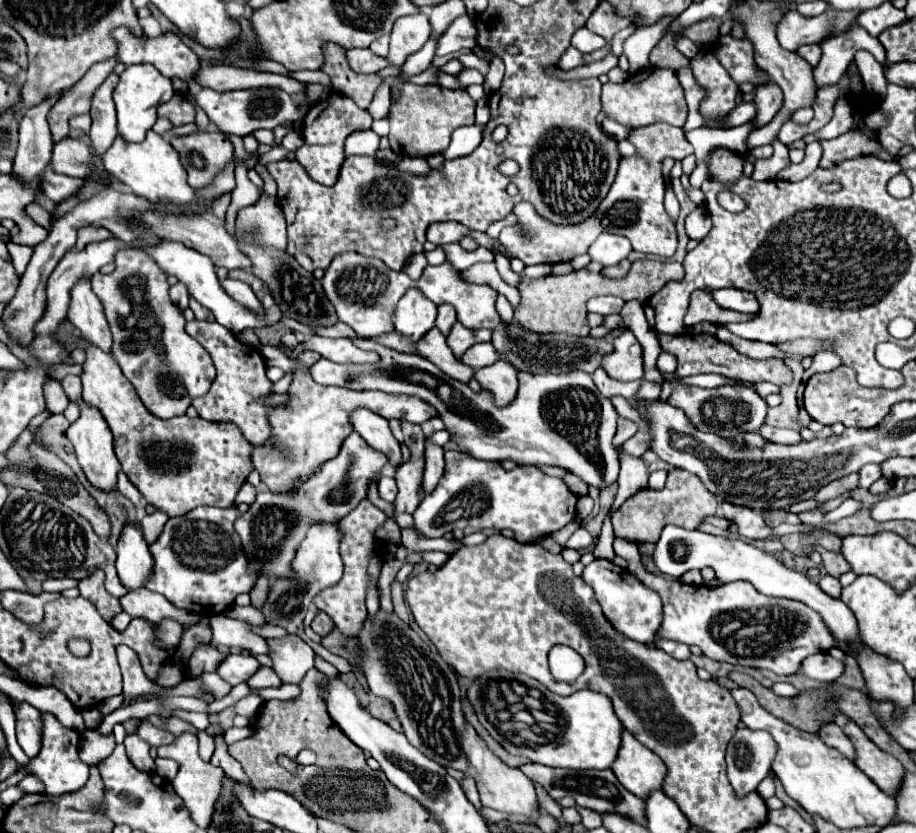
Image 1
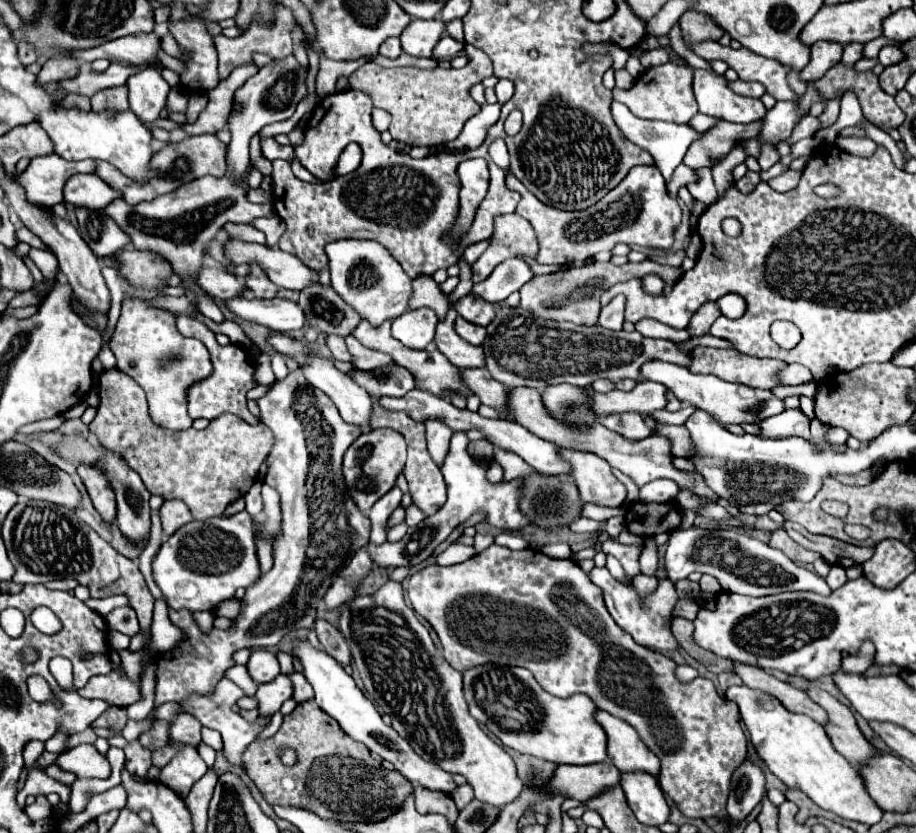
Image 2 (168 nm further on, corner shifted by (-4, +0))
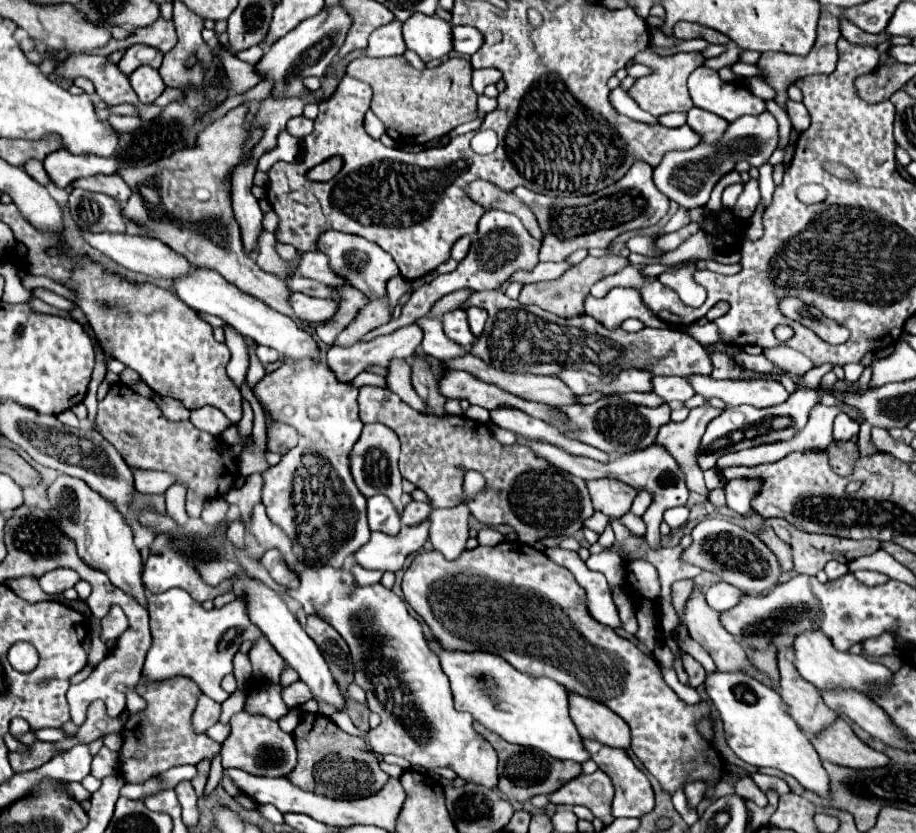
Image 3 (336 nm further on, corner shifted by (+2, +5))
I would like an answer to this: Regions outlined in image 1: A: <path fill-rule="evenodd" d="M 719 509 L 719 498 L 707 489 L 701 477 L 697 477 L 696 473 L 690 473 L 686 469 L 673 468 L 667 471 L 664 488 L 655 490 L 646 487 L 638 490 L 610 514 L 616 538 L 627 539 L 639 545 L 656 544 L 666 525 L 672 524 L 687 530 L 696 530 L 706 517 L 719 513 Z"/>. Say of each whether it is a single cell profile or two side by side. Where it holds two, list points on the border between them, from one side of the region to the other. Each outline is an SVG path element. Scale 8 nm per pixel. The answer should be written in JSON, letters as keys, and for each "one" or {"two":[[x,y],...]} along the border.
{"A":"one"}

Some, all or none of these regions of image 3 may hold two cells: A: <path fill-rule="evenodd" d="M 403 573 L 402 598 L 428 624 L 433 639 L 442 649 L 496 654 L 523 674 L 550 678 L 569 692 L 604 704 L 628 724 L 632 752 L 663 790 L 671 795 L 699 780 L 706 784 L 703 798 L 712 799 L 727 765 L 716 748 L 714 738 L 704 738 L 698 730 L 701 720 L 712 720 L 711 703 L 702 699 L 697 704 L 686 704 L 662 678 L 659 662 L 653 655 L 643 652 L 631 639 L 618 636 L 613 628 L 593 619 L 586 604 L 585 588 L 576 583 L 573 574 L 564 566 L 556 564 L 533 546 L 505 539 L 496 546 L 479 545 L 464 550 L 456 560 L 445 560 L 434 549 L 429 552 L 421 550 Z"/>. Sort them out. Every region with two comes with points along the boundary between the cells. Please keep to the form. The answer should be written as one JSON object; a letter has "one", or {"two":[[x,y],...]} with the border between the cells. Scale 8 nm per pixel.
{"A":"one"}

